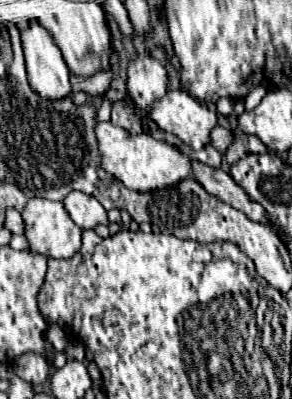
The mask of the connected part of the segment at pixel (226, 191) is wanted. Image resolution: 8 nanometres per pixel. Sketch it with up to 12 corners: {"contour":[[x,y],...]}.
{"contour":[[191,159],[193,177],[207,193],[243,211],[251,221],[273,223],[259,203],[223,169]]}

